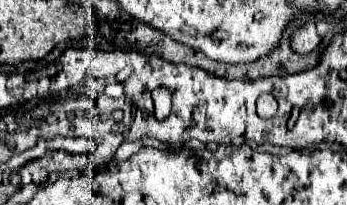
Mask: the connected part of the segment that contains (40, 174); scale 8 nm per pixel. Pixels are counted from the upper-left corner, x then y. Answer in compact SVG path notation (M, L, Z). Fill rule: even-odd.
M29 162L18 169L22 185L31 184L31 182L41 185L47 182L49 173L44 167L41 167L41 163Z

